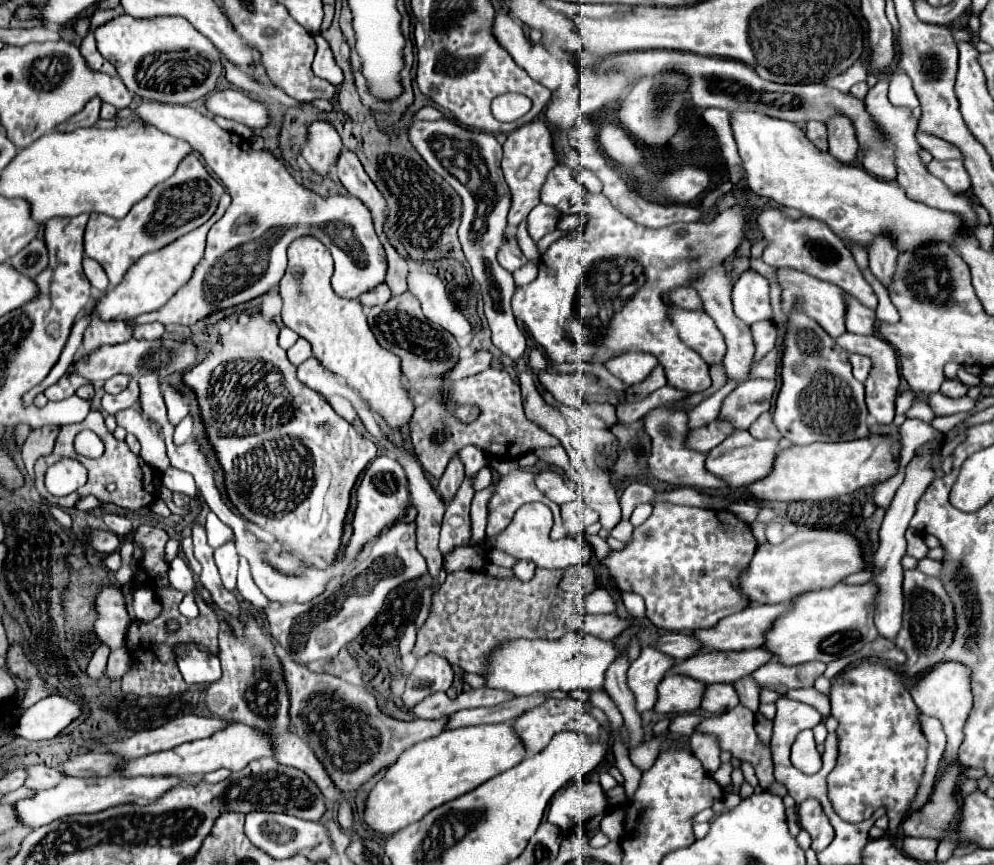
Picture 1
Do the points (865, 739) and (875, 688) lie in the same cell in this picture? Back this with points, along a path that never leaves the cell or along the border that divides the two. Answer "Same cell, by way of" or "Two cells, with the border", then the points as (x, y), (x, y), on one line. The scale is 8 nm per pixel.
Same cell, by way of (885, 709)

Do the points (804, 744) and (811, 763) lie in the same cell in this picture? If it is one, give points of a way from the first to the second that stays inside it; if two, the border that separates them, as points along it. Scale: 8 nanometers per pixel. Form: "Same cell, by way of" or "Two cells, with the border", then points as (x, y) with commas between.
Same cell, by way of (804, 754)

